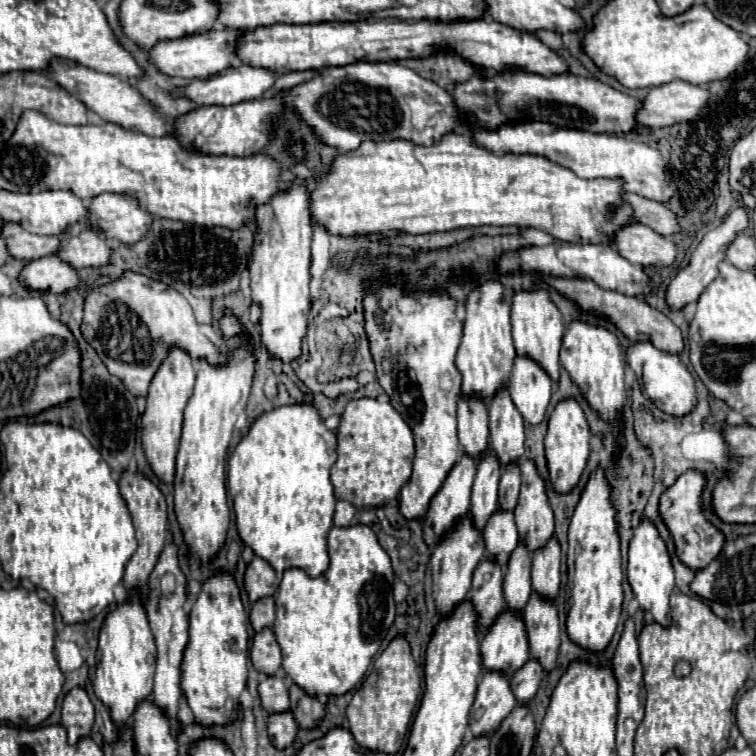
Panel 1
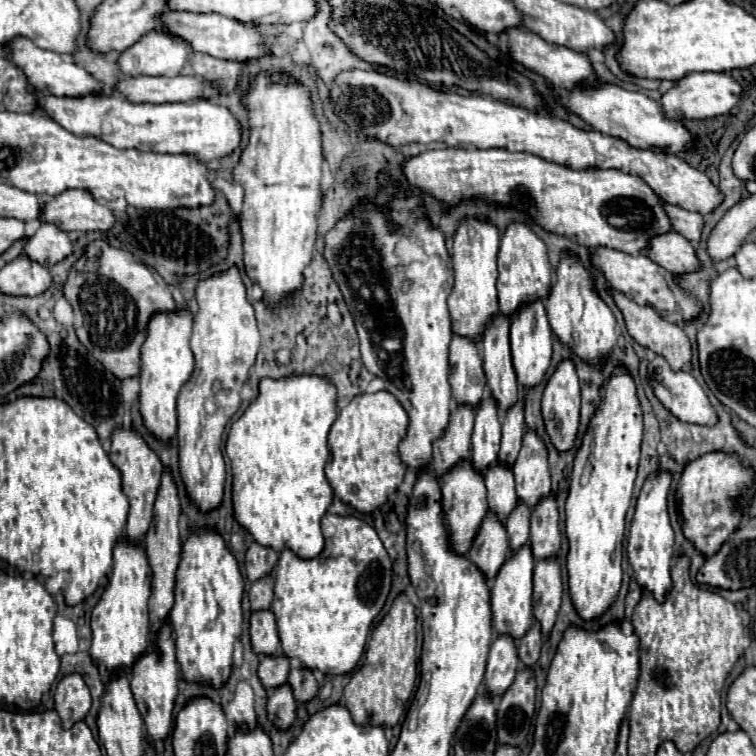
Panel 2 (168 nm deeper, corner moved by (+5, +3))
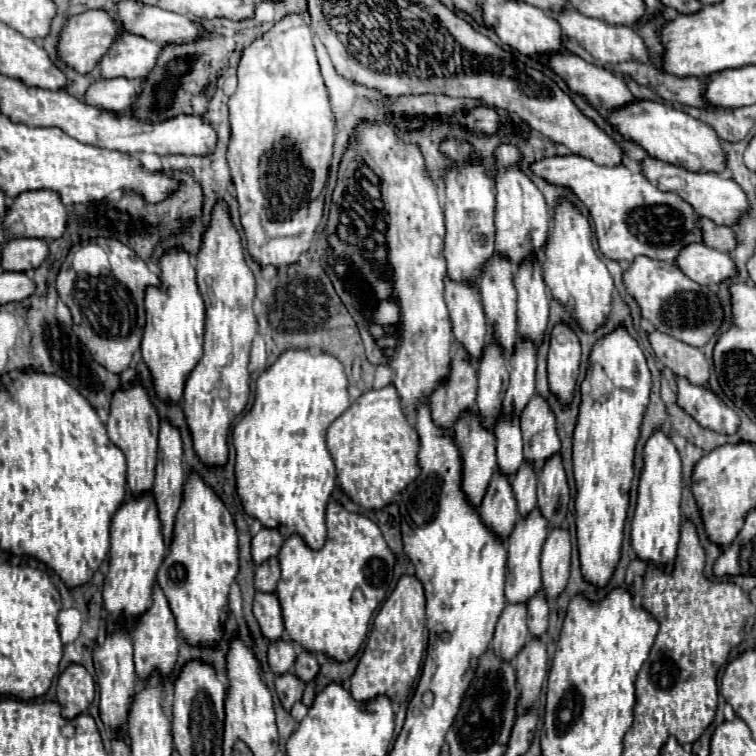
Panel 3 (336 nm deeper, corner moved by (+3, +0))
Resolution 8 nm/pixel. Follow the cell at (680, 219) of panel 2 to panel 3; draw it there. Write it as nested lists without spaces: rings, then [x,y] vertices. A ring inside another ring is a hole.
[[[701,218],[699,220],[701,230],[705,232],[705,244],[711,248],[717,248],[721,252],[729,252],[737,246],[737,234],[735,228],[729,226],[717,226],[715,222],[711,222],[709,218]]]

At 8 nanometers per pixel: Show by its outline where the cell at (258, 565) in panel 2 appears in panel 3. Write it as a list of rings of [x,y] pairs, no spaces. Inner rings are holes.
[[[261,528],[255,536],[253,536],[253,544],[251,544],[251,554],[255,564],[263,564],[265,560],[269,560],[271,556],[277,556],[283,544],[283,536],[279,530],[275,528]]]

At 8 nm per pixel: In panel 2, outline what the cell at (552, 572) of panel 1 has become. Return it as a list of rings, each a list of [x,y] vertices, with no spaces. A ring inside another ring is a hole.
[[[553,495],[545,497],[531,513],[531,537],[529,545],[535,561],[551,559],[559,551],[561,533],[559,533],[559,511]]]

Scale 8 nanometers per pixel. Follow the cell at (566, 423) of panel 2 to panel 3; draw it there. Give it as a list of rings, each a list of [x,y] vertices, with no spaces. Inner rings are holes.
[[[557,324],[549,334],[549,386],[551,392],[557,394],[563,402],[573,398],[573,390],[577,384],[581,360],[581,346],[577,334],[567,324]]]

